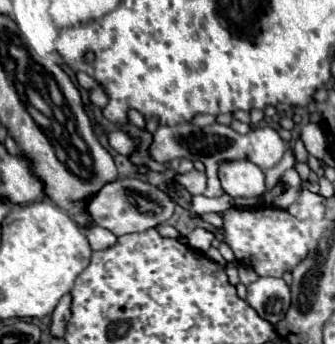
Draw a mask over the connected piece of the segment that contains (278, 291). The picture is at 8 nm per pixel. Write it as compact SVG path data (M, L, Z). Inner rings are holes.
M259 277L247 287L247 303L269 323L277 325L291 305L291 289L283 279Z

